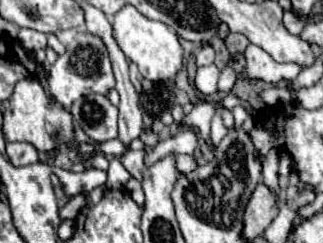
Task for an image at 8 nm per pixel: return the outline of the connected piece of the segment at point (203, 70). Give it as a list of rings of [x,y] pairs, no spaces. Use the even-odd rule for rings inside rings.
[[[208,65],[208,67],[200,67],[198,69],[198,75],[196,75],[196,89],[202,93],[202,95],[214,95],[218,93],[218,77],[220,77],[220,71],[216,65]]]

